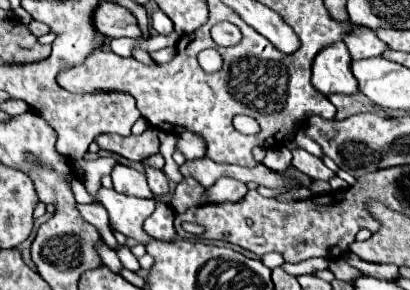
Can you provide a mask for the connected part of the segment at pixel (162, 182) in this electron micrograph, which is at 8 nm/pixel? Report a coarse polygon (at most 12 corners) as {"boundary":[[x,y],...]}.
{"boundary":[[144,165],[144,173],[148,177],[154,195],[166,195],[168,177],[164,171]]}

